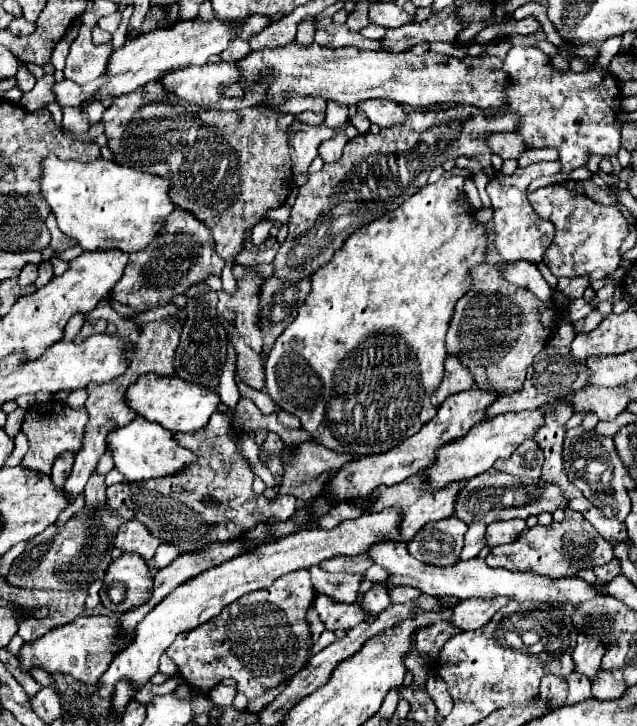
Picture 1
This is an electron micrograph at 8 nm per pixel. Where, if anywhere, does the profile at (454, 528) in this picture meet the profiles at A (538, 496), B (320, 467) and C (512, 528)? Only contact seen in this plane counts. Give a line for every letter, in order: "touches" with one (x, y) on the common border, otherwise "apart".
A: touches (460, 519)
B: apart
C: apart

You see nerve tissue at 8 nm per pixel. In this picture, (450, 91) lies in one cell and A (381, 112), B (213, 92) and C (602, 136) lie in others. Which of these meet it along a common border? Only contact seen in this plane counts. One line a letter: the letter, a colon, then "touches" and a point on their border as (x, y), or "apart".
A: touches (384, 99)
B: touches (232, 81)
C: touches (502, 85)

